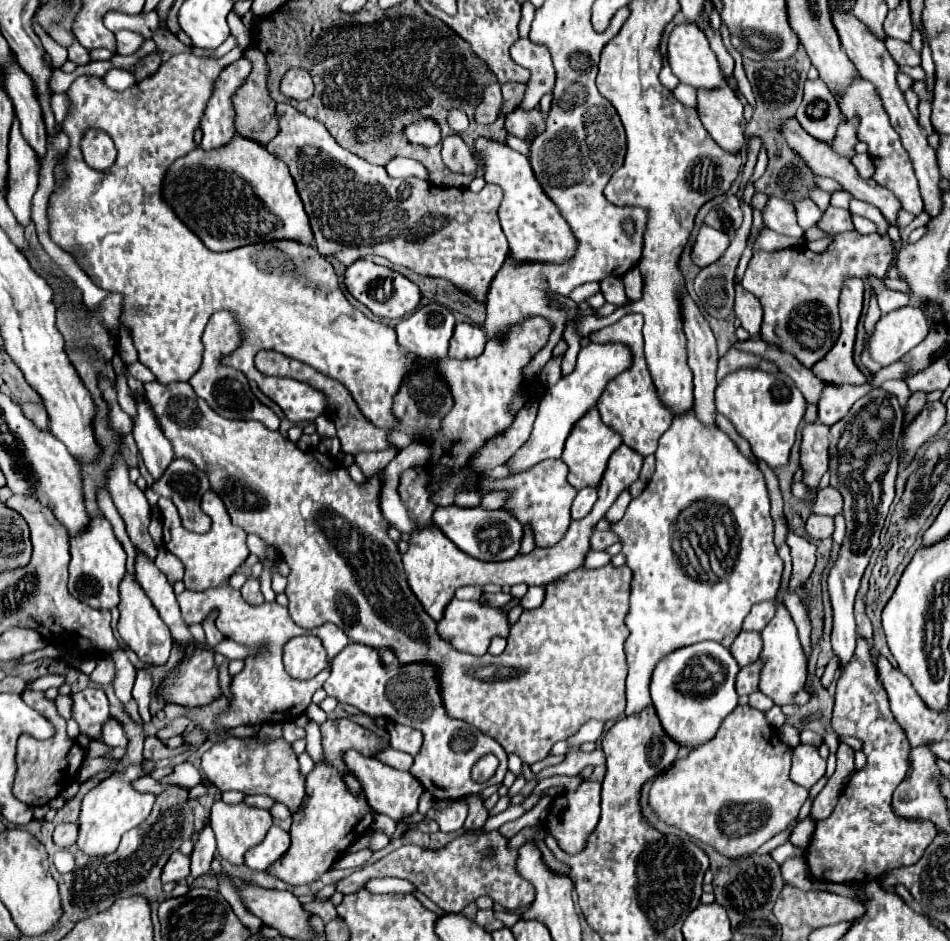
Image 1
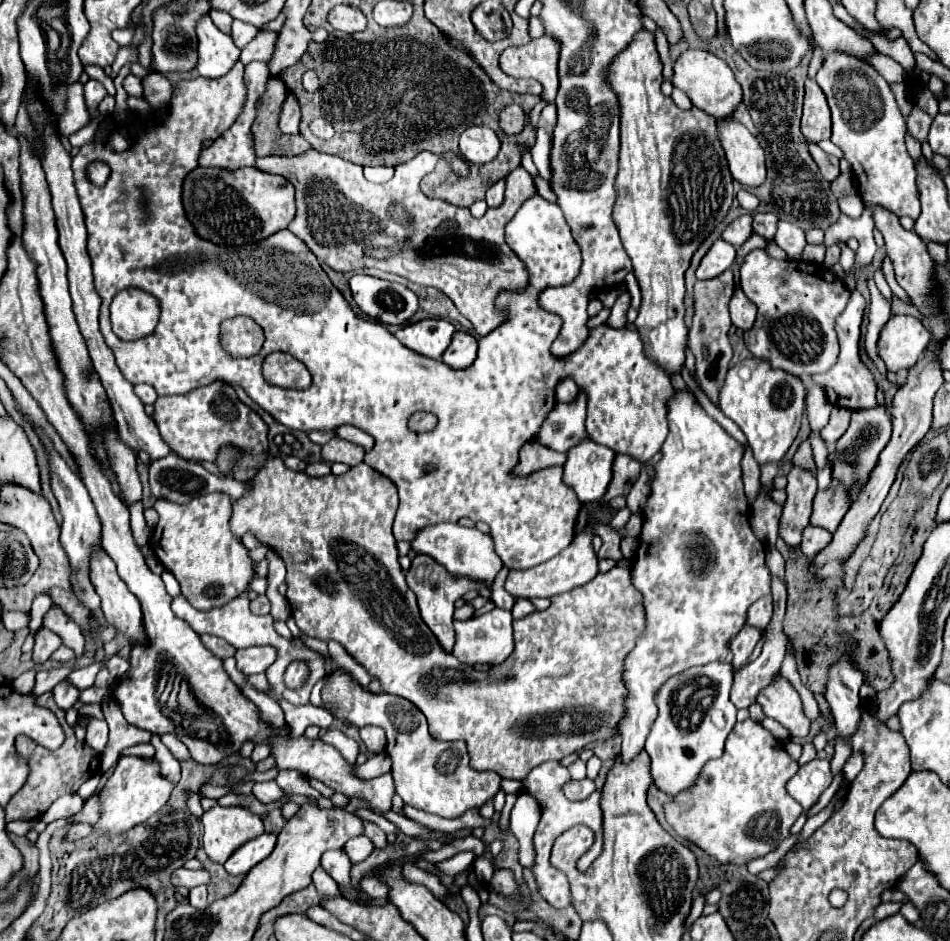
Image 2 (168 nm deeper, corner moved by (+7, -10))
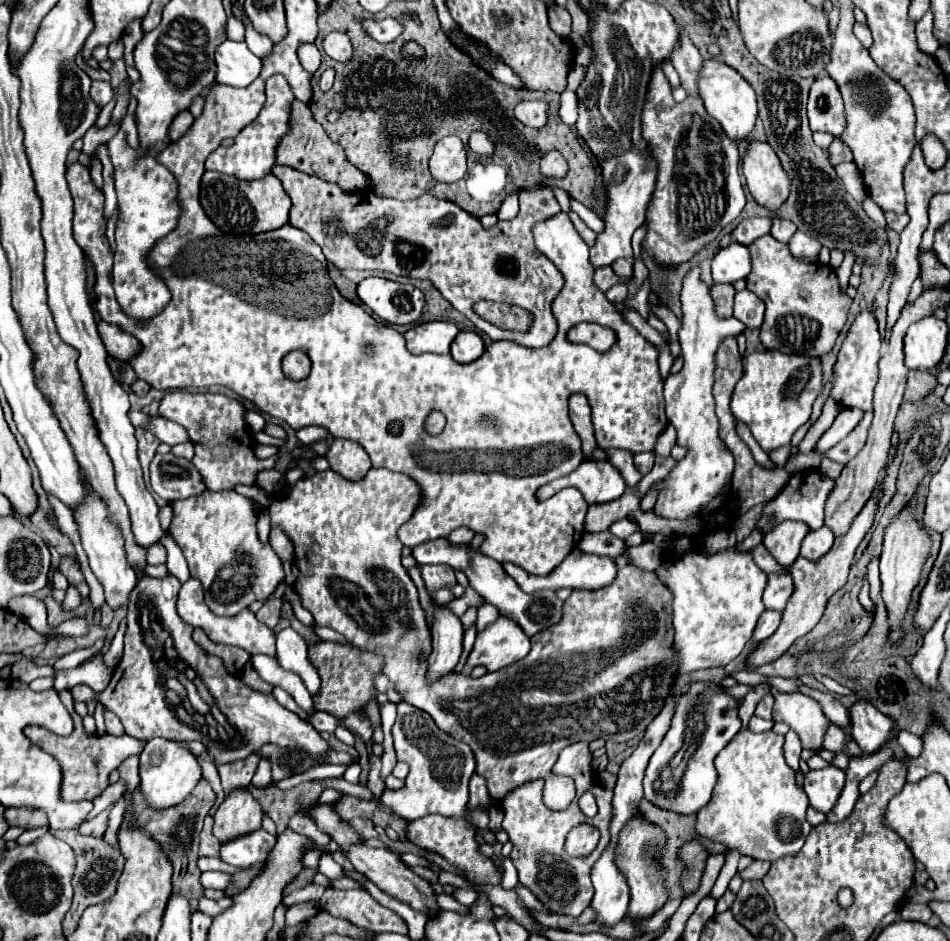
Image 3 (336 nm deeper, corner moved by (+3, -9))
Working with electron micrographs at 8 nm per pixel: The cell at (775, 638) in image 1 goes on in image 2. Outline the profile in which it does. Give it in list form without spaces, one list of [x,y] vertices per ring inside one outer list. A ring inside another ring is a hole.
[[[777,678],[771,686],[759,692],[757,702],[763,706],[765,716],[781,722],[791,736],[805,738],[809,734],[809,718],[803,714],[801,698],[787,678]]]

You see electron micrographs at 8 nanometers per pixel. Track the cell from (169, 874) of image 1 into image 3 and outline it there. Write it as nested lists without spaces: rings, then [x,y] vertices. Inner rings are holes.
[[[205,871],[205,873],[201,873],[201,885],[203,887],[211,887],[211,889],[227,889],[227,885],[229,885],[229,875],[225,875],[225,873],[217,873],[217,871]]]

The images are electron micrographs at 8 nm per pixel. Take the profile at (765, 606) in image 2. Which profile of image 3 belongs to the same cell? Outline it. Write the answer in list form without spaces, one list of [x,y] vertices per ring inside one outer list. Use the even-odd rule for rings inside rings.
[[[787,573],[769,575],[769,583],[767,583],[767,589],[763,593],[763,605],[765,605],[765,609],[783,611],[791,593],[793,593],[791,575],[787,575]]]

